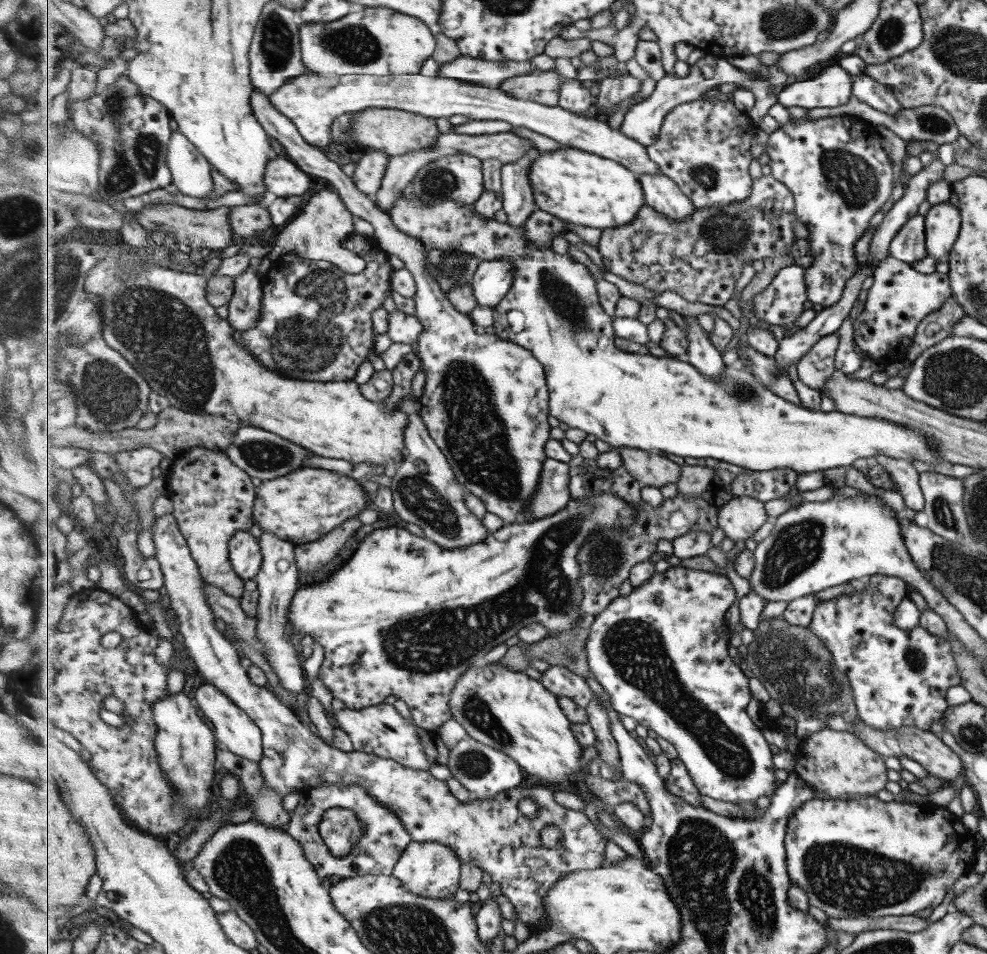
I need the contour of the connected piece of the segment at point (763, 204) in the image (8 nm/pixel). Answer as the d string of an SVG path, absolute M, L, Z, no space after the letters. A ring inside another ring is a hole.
M772 174L761 175L754 180L753 193L745 201L699 208L688 220L672 220L646 205L635 221L619 228L605 228L597 249L606 270L620 278L640 284L657 294L673 291L689 302L723 306L735 294L737 280L741 278L741 272L747 264L763 258L779 260L781 256L791 254L797 240L795 220L799 219L796 214L796 198L791 188Z

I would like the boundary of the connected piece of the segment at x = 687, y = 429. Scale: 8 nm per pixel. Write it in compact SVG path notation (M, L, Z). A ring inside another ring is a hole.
M407 190L396 196L390 214L399 229L419 237L426 248L473 254L481 263L485 260L509 260L513 264L513 268L517 270L515 281L508 296L495 307L495 332L502 339L531 350L541 361L550 388L550 414L569 427L593 434L615 449L625 447L646 451L661 450L682 458L715 458L757 471L779 468L795 469L798 473L822 471L838 466L847 467L855 458L867 458L875 454L907 460L911 464L919 460L935 466L944 461L935 451L935 439L923 436L921 431L875 417L861 417L839 411L811 411L776 395L755 374L747 372L738 363L725 366L725 374L717 382L705 376L687 359L620 350L616 346L614 317L603 309L597 281L591 275L589 267L575 261L571 255L553 252L551 247L539 249L539 245L527 241L524 225L515 227L509 221L484 218L476 212L474 206L462 206L454 200L428 206L417 195L407 195ZM513 310L519 310L525 316L520 332L515 332L509 322L509 312Z

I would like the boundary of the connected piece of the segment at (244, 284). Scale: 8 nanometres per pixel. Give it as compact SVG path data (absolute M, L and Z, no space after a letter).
M249 266L234 278L235 294L228 304L229 322L238 330L251 330L261 318L264 280Z

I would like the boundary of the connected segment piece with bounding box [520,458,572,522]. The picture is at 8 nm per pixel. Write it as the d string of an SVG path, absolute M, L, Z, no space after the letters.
M548 458L544 462L540 486L533 493L527 511L520 522L533 522L561 512L572 500L571 466L569 463Z

